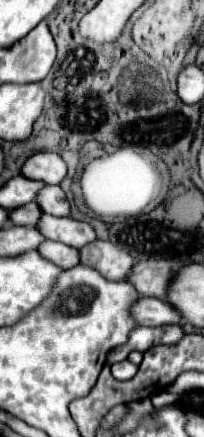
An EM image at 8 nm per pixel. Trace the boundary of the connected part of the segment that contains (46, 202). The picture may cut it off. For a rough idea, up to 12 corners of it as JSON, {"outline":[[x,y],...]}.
{"outline":[[59,186],[37,194],[41,212],[69,216],[69,202]]}

